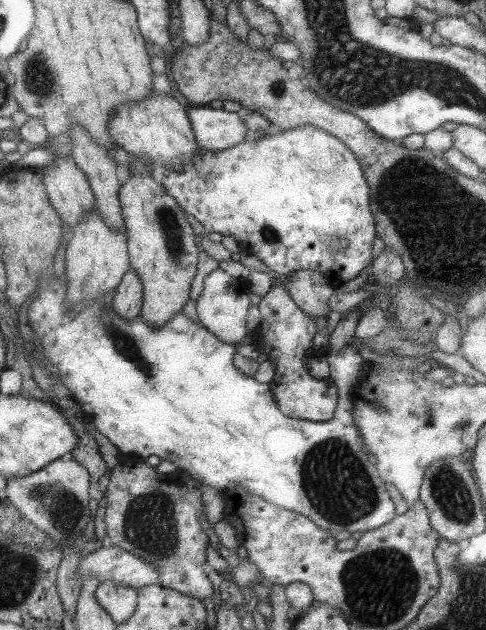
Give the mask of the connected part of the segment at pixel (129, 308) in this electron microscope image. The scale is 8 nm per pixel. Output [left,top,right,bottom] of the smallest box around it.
[112,270,143,319]

